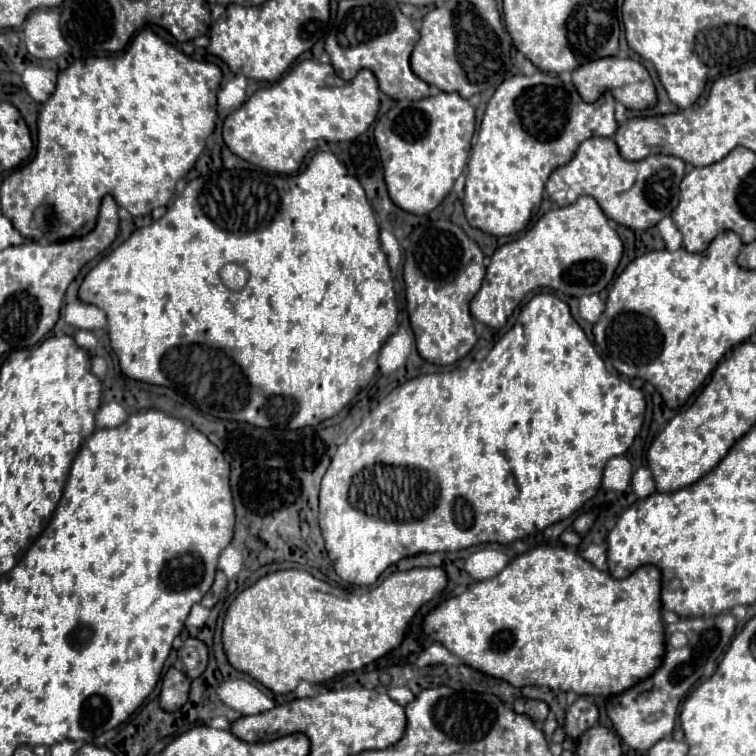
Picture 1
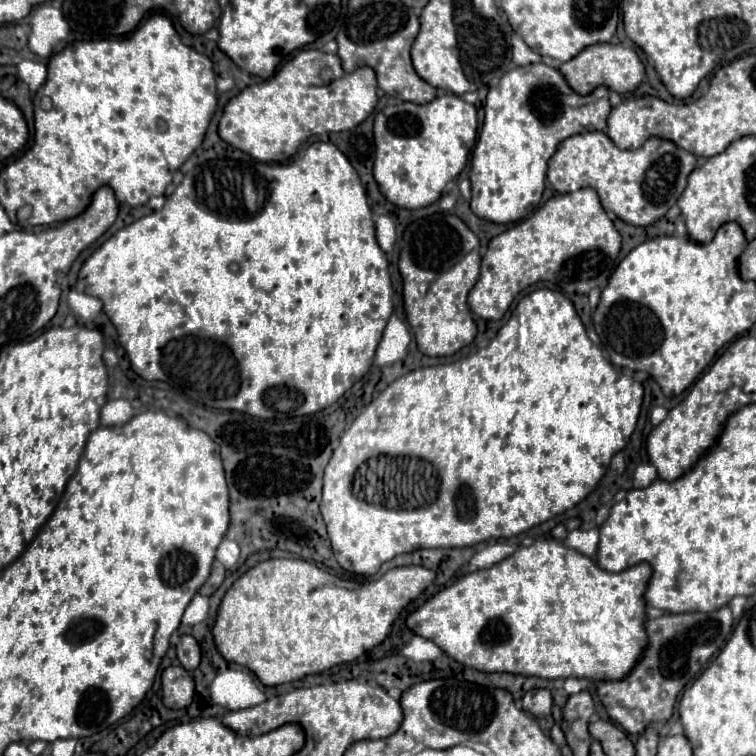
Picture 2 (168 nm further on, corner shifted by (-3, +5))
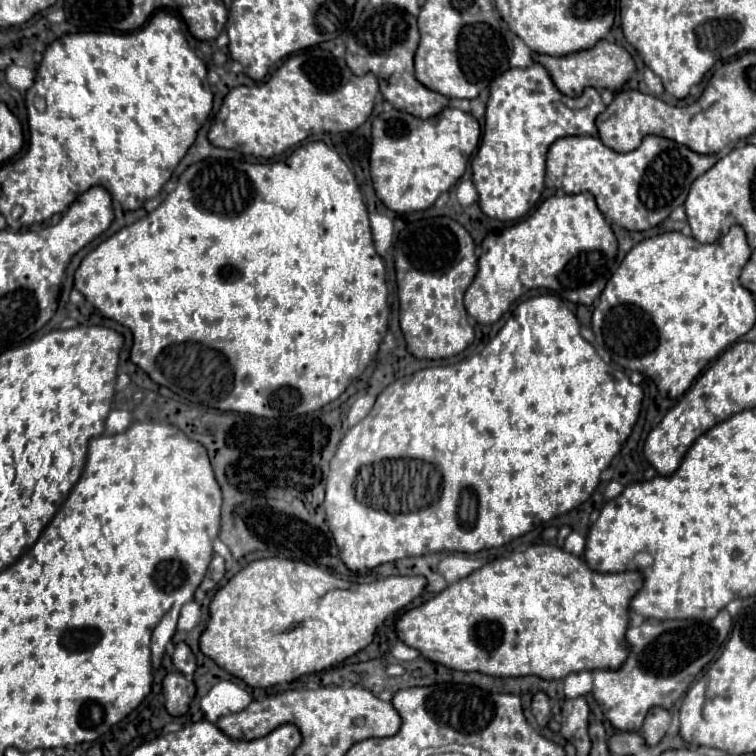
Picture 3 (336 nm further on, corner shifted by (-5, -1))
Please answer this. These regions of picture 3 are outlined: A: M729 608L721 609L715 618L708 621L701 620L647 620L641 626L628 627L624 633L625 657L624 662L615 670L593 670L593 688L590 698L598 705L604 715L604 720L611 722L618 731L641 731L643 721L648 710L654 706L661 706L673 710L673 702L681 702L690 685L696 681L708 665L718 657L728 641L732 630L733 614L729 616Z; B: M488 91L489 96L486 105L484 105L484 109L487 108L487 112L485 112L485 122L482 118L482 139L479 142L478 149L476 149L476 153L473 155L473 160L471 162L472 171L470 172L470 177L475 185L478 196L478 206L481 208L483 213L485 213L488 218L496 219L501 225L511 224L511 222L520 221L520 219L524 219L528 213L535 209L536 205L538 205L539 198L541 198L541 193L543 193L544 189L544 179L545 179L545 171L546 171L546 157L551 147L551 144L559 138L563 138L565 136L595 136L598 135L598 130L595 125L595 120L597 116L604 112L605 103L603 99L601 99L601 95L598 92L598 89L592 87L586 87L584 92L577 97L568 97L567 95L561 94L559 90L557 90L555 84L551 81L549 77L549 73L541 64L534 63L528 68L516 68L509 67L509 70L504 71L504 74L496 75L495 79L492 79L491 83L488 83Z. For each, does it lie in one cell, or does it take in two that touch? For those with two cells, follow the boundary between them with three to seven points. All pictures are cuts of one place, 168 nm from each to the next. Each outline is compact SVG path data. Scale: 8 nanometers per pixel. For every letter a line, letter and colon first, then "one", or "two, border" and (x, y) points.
A: one
B: one

